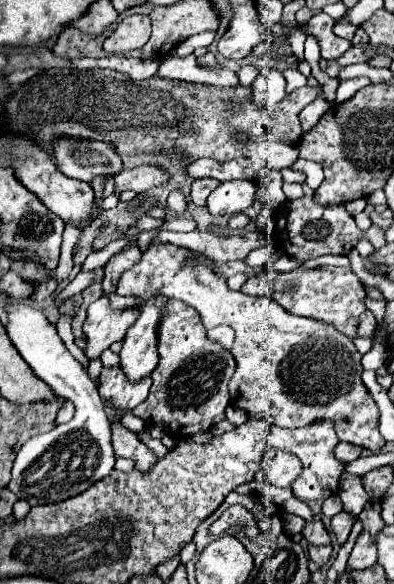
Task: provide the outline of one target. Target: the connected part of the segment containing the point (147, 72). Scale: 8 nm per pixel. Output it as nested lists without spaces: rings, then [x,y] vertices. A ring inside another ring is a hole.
[[[118,55],[107,56],[102,59],[81,58],[72,60],[71,68],[93,69],[102,68],[110,69],[126,74],[132,80],[140,81],[156,75],[160,59],[140,60],[135,58],[125,58]]]

